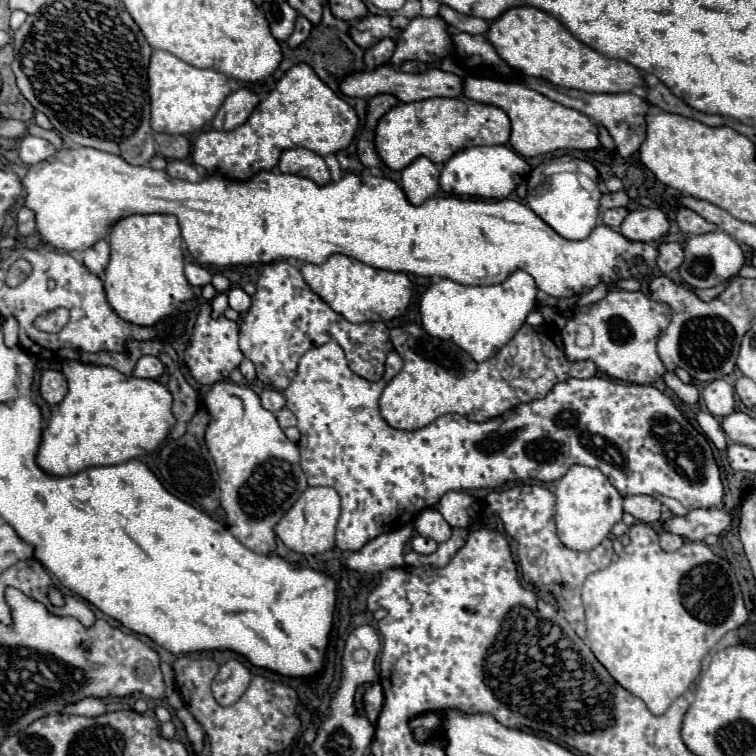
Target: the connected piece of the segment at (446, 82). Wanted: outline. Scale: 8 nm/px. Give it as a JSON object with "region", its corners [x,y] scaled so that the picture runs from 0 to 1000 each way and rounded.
{"region":[[[509,86],[509,89],[501,89],[496,94],[467,97],[456,107],[451,107],[451,120],[459,128],[493,128],[501,123],[517,123],[536,136],[560,134],[560,131],[570,131],[570,128],[604,128],[604,131],[610,131],[612,128],[612,104],[599,99],[599,97],[583,94],[583,91],[567,91],[565,97],[546,99],[546,97],[525,94],[517,86]]]}

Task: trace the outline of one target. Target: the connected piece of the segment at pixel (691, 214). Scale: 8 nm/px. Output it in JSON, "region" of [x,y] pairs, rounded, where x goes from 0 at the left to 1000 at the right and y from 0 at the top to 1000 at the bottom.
{"region":[[[901,274],[896,282],[896,298],[906,311],[930,311],[930,308],[940,308],[948,306],[948,298],[933,292],[927,284],[922,284],[919,279]]]}

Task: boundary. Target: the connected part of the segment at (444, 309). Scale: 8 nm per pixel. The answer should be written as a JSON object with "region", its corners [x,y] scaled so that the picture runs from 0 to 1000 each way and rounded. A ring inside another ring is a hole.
{"region":[[[679,358],[665,374],[647,380],[618,380],[597,369],[583,369],[557,393],[557,425],[573,446],[599,451],[628,478],[642,478],[687,438],[702,411],[713,411],[710,385],[708,369],[694,358]]]}

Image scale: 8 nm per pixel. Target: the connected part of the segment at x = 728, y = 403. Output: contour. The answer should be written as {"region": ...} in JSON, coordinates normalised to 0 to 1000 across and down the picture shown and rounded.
{"region":[[[946,501],[940,504],[930,520],[927,520],[935,541],[946,552],[967,549],[972,541],[972,525],[970,525],[970,509],[962,501]]]}

